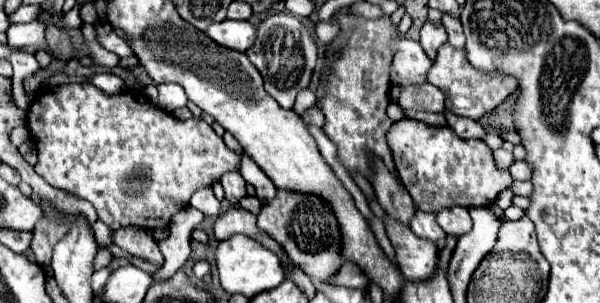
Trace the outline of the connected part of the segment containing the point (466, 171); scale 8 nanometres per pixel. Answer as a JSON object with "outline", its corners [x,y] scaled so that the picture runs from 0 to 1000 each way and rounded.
{"outline":[[[670,393],[647,432],[647,472],[667,597],[700,696],[727,703],[753,677],[820,677],[830,637],[857,604],[850,564],[823,538],[820,492],[803,459],[770,459],[750,419],[720,419],[707,399]]]}

